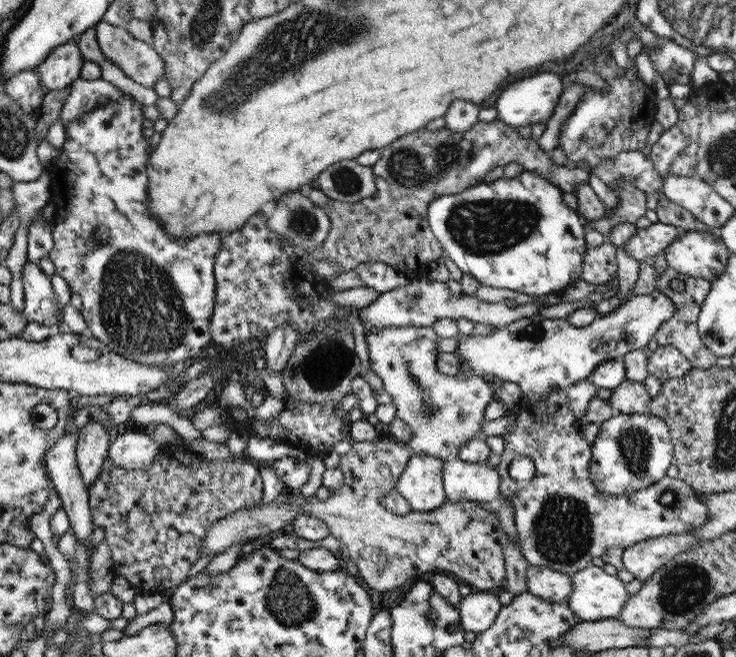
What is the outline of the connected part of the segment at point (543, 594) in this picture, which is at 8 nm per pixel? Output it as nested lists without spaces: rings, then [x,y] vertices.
[[[542,566],[528,567],[526,572],[527,591],[542,600],[556,603],[568,602],[572,591],[572,575]]]

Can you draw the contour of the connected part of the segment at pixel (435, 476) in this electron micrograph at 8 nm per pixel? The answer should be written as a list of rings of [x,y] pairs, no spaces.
[[[412,454],[404,472],[398,479],[396,489],[410,504],[411,511],[430,512],[447,502],[442,480],[444,461],[428,454]]]

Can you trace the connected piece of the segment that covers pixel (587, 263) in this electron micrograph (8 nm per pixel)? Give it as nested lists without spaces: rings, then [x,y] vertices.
[[[606,242],[587,249],[583,261],[582,279],[588,284],[606,285],[618,271],[618,248]]]

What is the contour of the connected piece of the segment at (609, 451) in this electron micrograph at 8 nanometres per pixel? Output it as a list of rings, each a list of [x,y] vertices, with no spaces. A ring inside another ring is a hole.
[[[617,412],[600,423],[598,436],[592,442],[590,479],[596,490],[606,495],[629,495],[658,482],[672,460],[675,448],[668,425],[652,413],[622,414]]]

